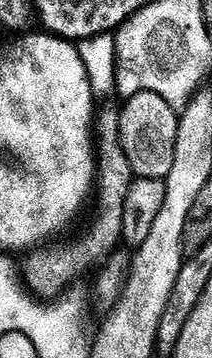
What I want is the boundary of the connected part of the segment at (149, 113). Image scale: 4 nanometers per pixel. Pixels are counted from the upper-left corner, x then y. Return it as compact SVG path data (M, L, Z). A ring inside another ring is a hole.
M143 91L134 97L124 98L121 118L117 121L116 140L120 142L123 155L130 165L134 178L162 180L169 176L175 157L178 110L172 109L167 99L159 99L151 91Z

